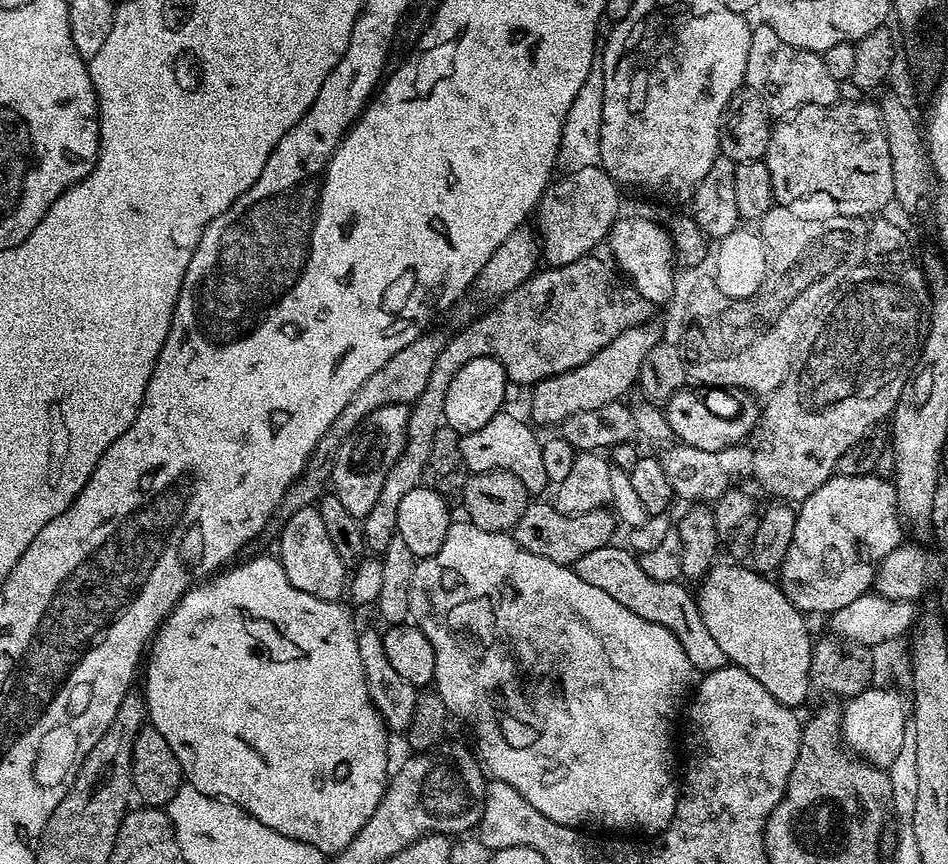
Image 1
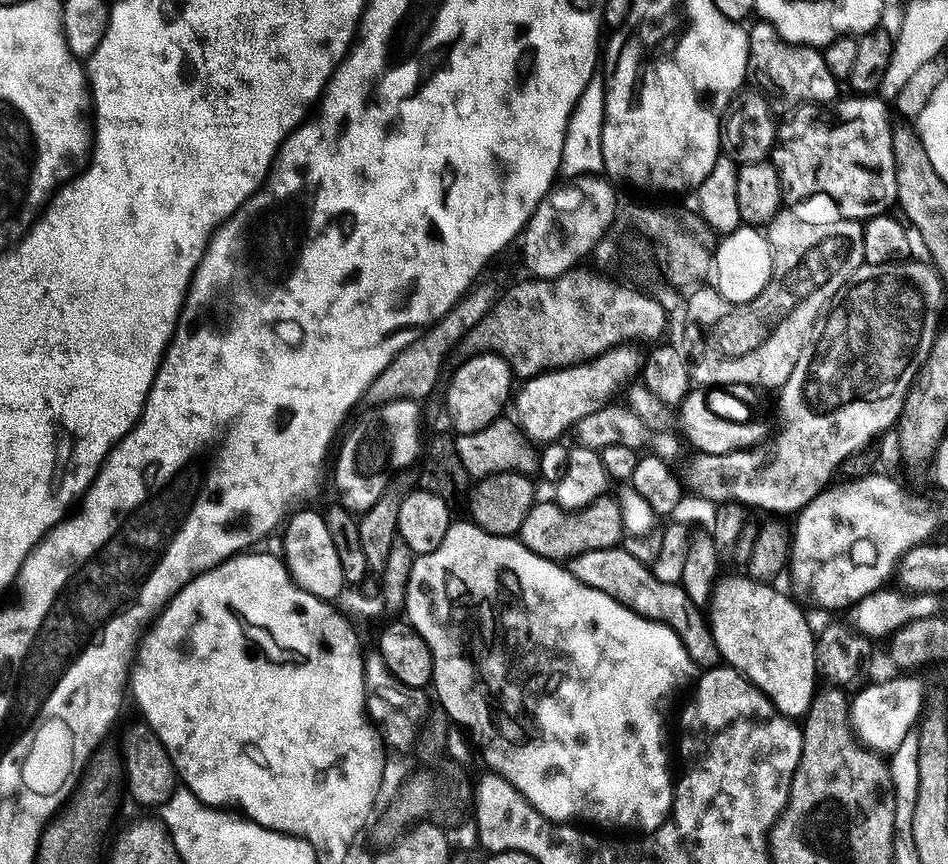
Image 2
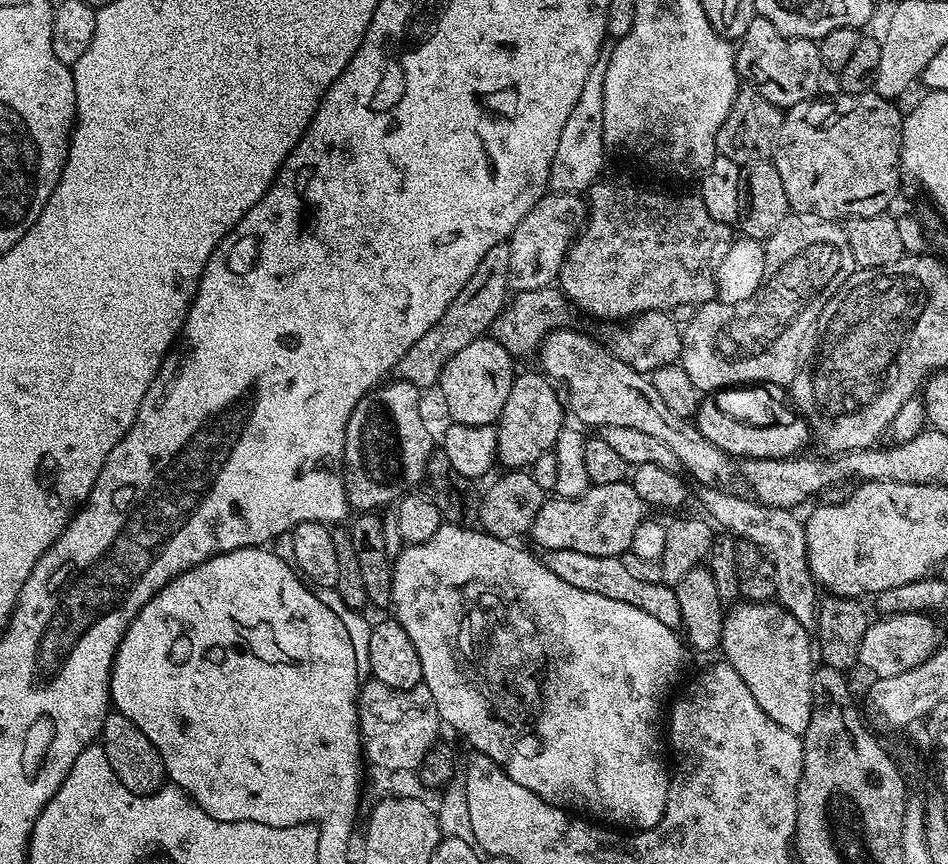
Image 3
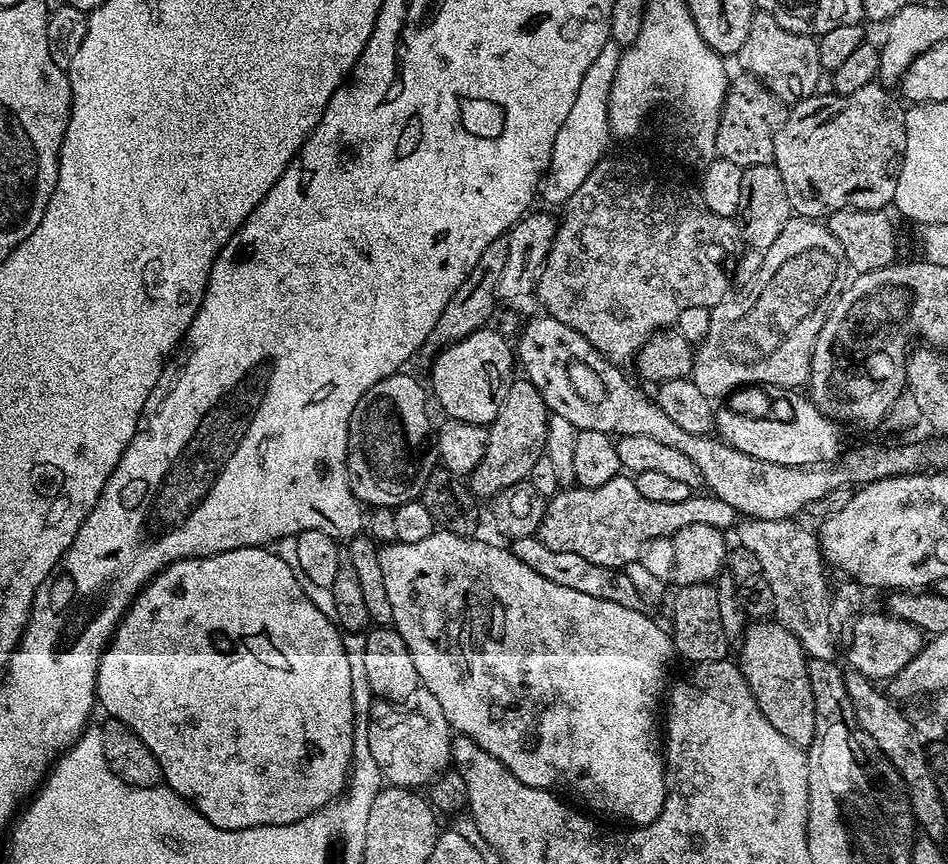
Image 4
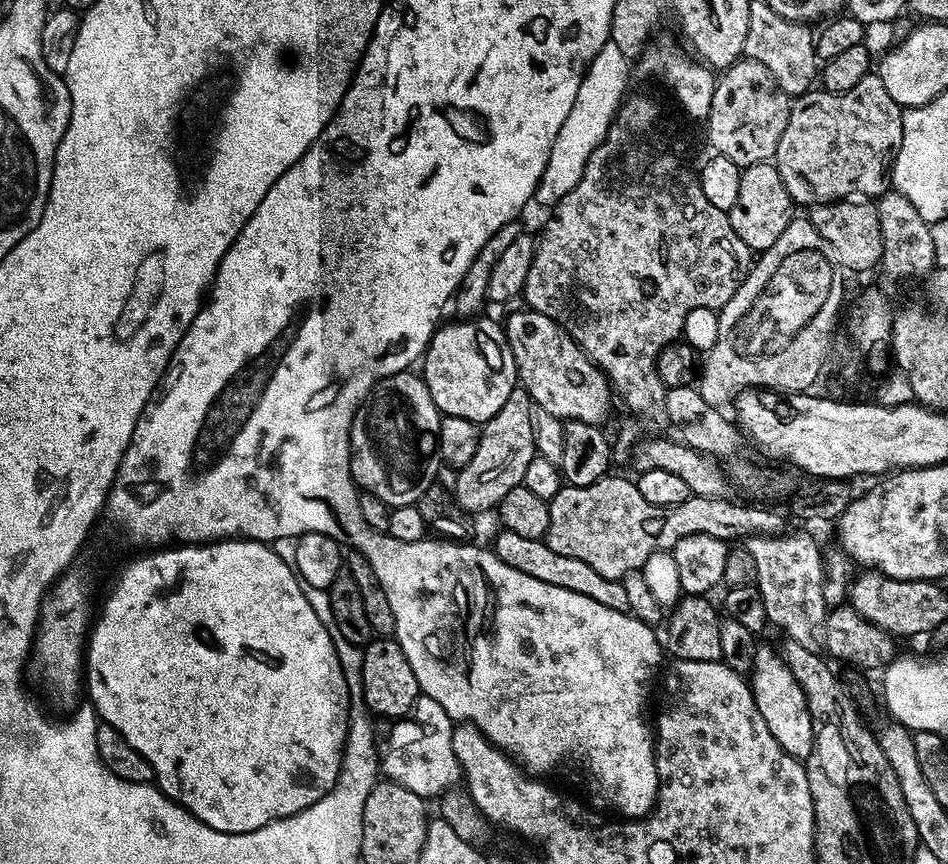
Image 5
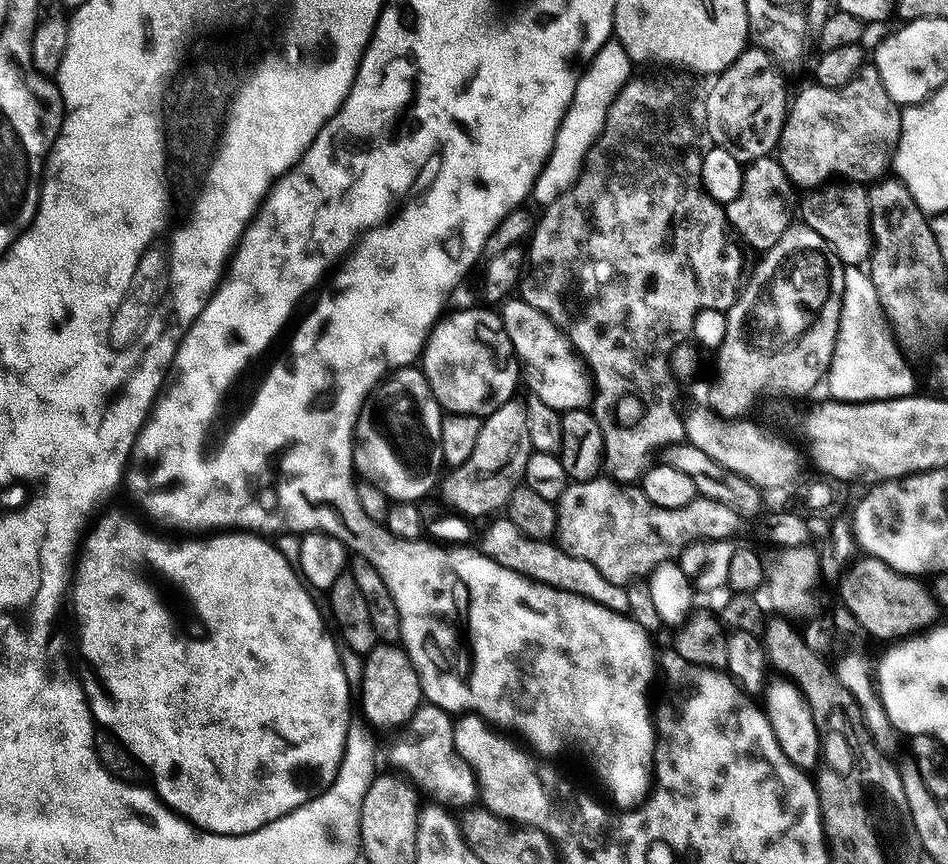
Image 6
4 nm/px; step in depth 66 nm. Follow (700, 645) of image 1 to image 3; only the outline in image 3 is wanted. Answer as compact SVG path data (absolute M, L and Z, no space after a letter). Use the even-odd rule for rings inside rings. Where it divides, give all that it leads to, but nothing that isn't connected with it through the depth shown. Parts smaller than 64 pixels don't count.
M547 550L542 559L562 582L570 582L570 586L578 586L578 590L590 590L590 594L602 594L602 598L614 598L614 602L626 602L626 606L638 606L638 610L646 610L646 614L658 618L662 626L673 630L680 628L682 609L678 606L675 587L656 580L656 584L652 580L643 580L623 564L625 561L621 557L581 554L578 550Z

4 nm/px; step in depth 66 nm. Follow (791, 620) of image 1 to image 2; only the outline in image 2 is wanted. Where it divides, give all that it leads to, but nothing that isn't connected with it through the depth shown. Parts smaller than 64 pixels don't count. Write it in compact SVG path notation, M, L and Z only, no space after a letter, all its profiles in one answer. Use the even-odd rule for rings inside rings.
M747 574L724 576L717 579L712 588L712 597L706 605L706 627L712 631L714 642L720 651L720 659L725 665L738 670L748 679L783 716L803 718L808 713L812 698L818 687L816 670L816 637L808 625L808 616L784 592L772 588L771 583L753 580Z

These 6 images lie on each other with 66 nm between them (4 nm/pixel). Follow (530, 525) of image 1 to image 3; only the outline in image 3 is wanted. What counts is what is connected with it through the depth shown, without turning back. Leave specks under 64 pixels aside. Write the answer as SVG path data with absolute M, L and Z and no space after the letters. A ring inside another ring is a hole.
M631 483L592 484L578 498L545 499L532 523L530 540L540 550L578 550L581 554L623 557L632 547L634 530L638 530L644 519L646 505Z

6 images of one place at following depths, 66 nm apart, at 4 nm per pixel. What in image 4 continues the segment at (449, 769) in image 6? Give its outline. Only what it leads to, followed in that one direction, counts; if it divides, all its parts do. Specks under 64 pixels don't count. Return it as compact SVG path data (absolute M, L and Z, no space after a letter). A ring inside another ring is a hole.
M428 702L424 708L424 748L419 748L414 741L408 740L408 728L404 725L404 716L399 712L397 705L385 703L381 712L372 716L372 725L366 731L370 742L371 753L378 762L383 779L389 785L402 788L419 789L436 779L441 772L449 767L452 759L452 737L454 735L448 727L446 718L442 716L442 706Z

